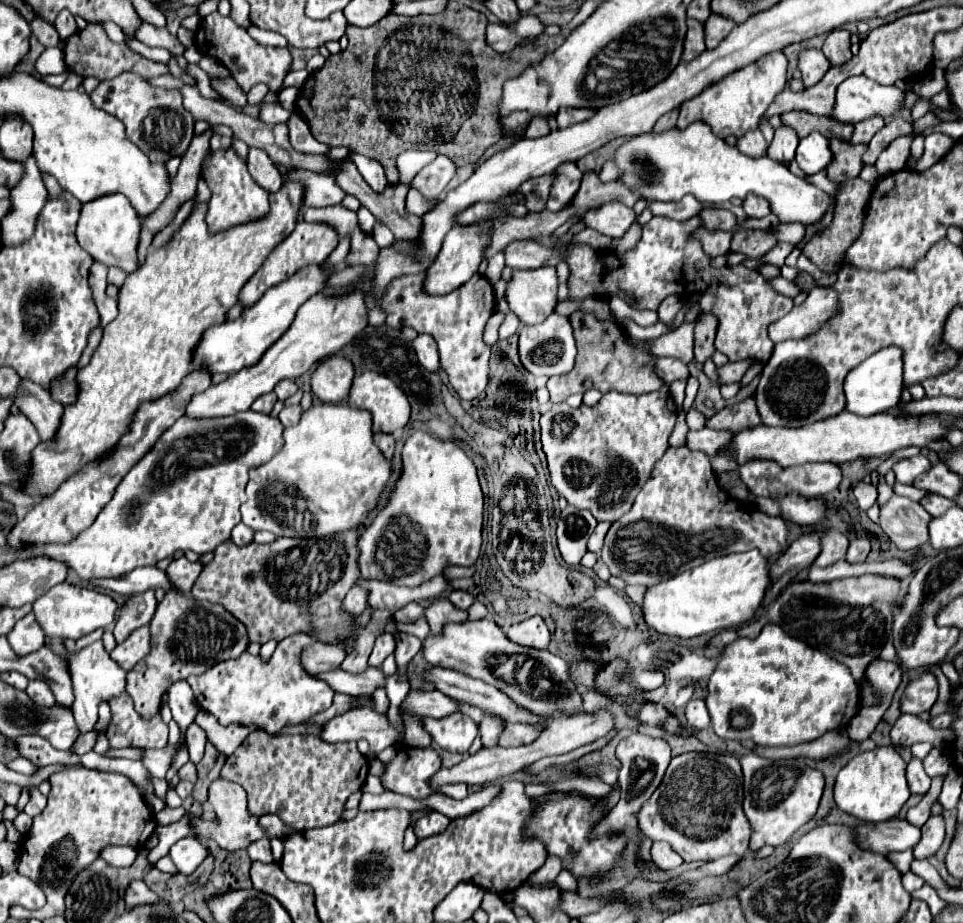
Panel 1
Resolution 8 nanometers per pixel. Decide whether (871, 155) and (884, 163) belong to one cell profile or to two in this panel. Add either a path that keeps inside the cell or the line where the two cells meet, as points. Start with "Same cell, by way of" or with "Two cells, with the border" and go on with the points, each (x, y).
Two cells, with the border (874, 164), (877, 162), (879, 155), (895, 139), (898, 139), (901, 135), (908, 135), (909, 133), (914, 132)

